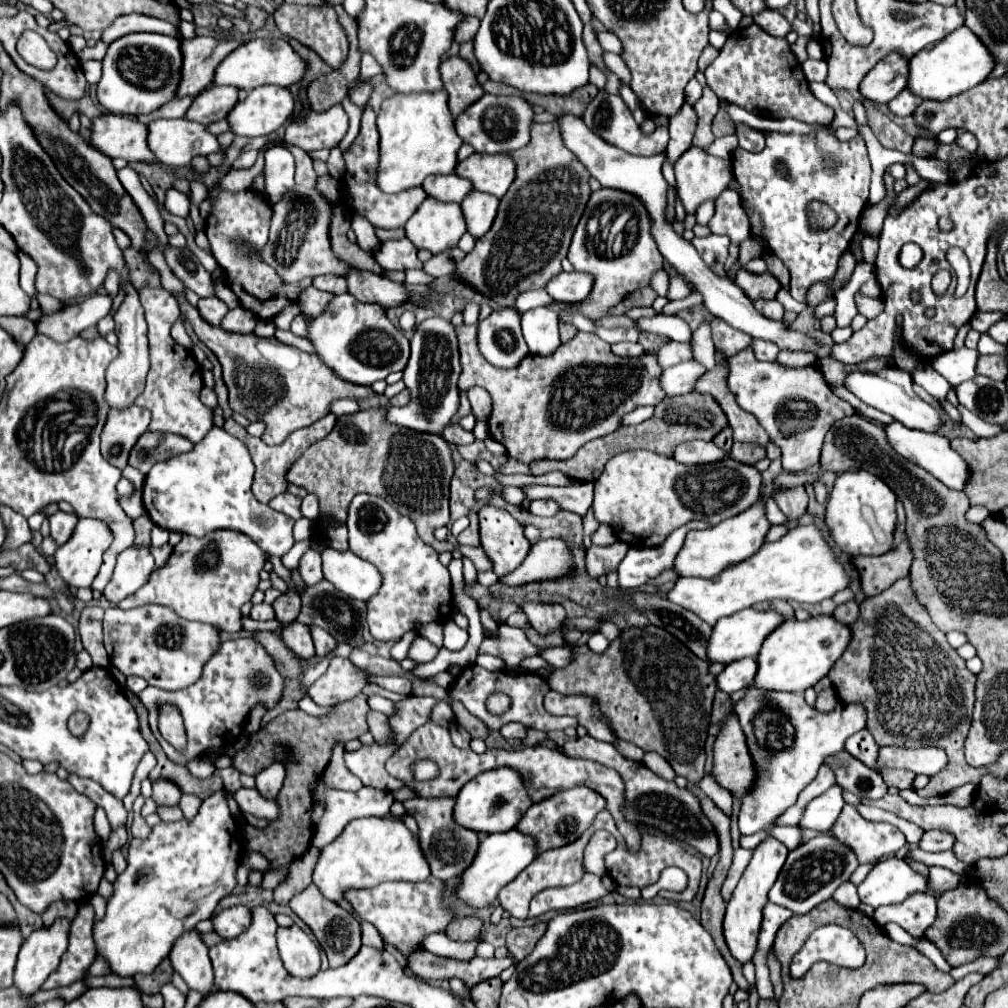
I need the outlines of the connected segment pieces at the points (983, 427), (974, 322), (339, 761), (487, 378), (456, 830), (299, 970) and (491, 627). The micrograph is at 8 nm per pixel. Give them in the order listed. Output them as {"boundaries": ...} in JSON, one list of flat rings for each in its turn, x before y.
{"boundaries":[[[957,405,959,413,961,413,961,421,965,427,969,427,977,437,991,437,991,435,997,435,1001,431,999,425,991,425,983,419,979,419,977,415,973,415,971,411,967,411,963,405]],[[977,311,975,315,973,315,973,319,971,319,971,329,977,329,979,333,985,333,993,323,997,323,997,321,1001,321,1001,317,1005,317,1005,315,1001,315,1001,313,983,313,983,311]],[[335,745,333,749,333,757,323,773,323,783,329,787,329,789,341,789,341,791,359,791,363,787,363,783,353,775,349,773,349,769,345,767,343,763,343,745]],[[463,323,455,331,459,339,463,367,459,375,459,389,467,391,469,387,479,385,491,393,493,411,489,415,489,433,495,441,507,447,511,459,517,459,521,463,541,459,569,459,587,441,613,433,621,425,623,415,631,413,635,407,657,405,665,397,665,393,661,393,661,389,657,387,657,377,661,375,661,369,657,369,657,359,653,357,653,353,643,353,637,359,617,357,611,353,605,341,579,331,571,341,559,345,557,351,549,357,527,355,525,361,521,361,515,369,501,369,491,365,481,355,477,343,477,325]],[[445,797,445,799,407,799,405,807,407,813,417,821,419,825,419,843,421,843,421,851,431,867,431,875,437,879,451,879,457,877,457,873,461,873,461,869,469,867,469,861,473,861,473,851,477,849,477,835,469,829,461,829,459,825,453,825,453,805,455,799,453,797]],[[297,925,293,927,279,927,277,929,277,947,279,947,279,955,281,955,281,961,285,965,285,969,293,975,293,977,299,977,299,979,309,979,313,975,317,975,319,967,321,967,321,957,319,957,319,947,311,941,311,937]],[[483,607,479,609,479,615,481,615,481,625,483,625,483,631,487,633,487,637,489,639,495,639,495,635,497,635,497,623,495,623,495,619,489,615,489,611,485,611]]]}

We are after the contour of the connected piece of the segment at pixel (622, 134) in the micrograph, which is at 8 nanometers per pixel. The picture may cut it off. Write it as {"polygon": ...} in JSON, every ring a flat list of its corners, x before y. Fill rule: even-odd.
{"polygon":[[599,91,587,105,585,113,583,113,583,121,597,133,601,135,605,141,609,141,611,145,617,145,619,149,627,151,627,153,635,153,635,155,653,155,659,153,667,147,669,143,669,129,665,125,657,127,657,135,643,135,639,125,635,123,631,111,627,109,625,101,621,99,621,95,611,95,607,91]]}

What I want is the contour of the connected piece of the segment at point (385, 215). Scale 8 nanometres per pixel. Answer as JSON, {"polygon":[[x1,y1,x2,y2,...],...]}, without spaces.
{"polygon":[[365,105,363,117,361,117,361,131,357,139,353,141,353,145,343,153,343,159,347,161,345,163,347,169,345,169,345,175,341,177,341,189,353,213,363,215,371,225,379,229,399,229,417,211,417,207,427,199,427,195,421,187,409,189,405,193,397,193,397,195,387,195,387,193,381,193,377,185,373,185,373,171,377,167,377,157,379,157,379,131,375,125,375,117,377,117,375,111,369,105]]}

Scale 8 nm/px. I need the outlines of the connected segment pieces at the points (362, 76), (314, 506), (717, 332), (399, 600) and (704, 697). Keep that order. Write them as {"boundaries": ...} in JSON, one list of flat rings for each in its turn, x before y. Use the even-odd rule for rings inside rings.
{"boundaries":[[[363,53,363,57,361,57,361,73,359,73,359,79,357,79,351,87,355,87,357,83,365,81,367,77,373,77,373,75,379,75,379,73,381,73,381,65,373,59,373,55]],[[309,493,301,504,301,512,303,517,309,519,317,519,319,516,319,501,316,495]],[[721,319,711,321,711,331,713,331,715,347,721,349,725,353,725,357,731,357,731,353,737,353,737,351,749,347,753,341,753,337,749,337,747,333,741,333,739,329,733,329,731,325,727,325]],[[359,493,349,505,347,529,349,549,357,557,373,563,383,577,377,595,367,601,367,623,373,639,397,641,407,631,415,631,419,625,443,625,451,619,453,593,449,571,439,563,439,553,421,541,409,517,393,509,383,497]],[[627,627,613,639,605,653,593,653,587,645,577,647,575,661,565,669,549,675,547,683,557,693,567,695,585,695,591,697,605,721,615,731,615,737,621,741,635,743,643,751,661,753,677,775,687,779,687,789,699,799,705,817,711,821,719,837,719,863,707,883,705,897,701,903,701,923,715,939,717,949,725,957,727,965,733,971,733,979,739,989,749,991,749,983,741,973,741,963,729,953,723,939,723,915,725,901,721,899,721,883,731,865,733,847,729,837,729,817,699,789,699,781,705,775,705,739,711,719,713,695,717,687,713,685,715,677,709,675,707,661,699,659,695,653,685,649,685,645,667,633,661,627]]]}

